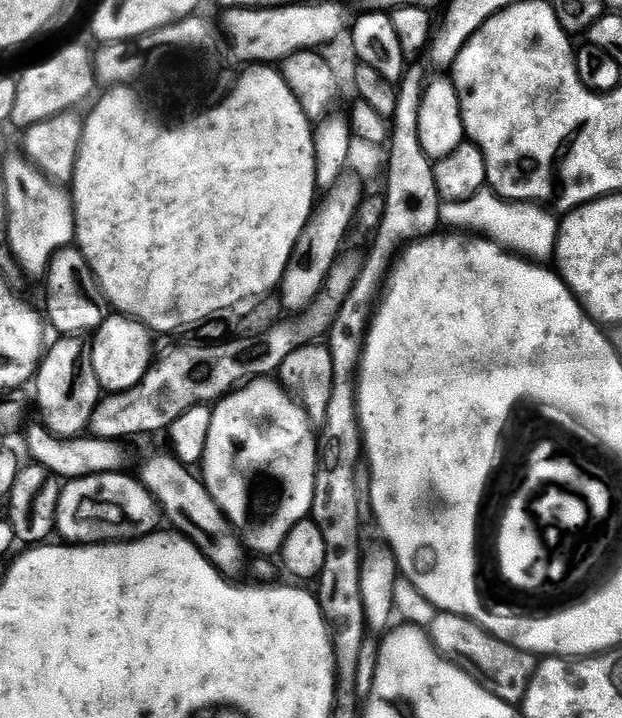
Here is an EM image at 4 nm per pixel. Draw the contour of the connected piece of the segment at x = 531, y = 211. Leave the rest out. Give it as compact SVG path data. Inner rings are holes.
M491 190L474 194L468 200L441 203L439 223L444 226L449 224L452 230L483 234L501 248L536 262L551 261L556 250L558 220L551 211L527 202L506 200Z

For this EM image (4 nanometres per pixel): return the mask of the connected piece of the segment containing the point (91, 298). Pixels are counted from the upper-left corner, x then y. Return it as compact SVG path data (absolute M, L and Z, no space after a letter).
M75 246L63 248L52 259L46 277L48 283L48 318L46 320L60 331L64 338L84 338L84 335L95 334L106 319L106 301L104 293L100 291L100 284L94 278L86 258Z

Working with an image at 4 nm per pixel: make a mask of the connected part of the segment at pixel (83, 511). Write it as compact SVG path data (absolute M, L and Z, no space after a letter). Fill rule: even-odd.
M123 471L103 472L93 476L83 476L77 480L69 480L61 487L56 511L56 532L65 541L76 546L86 544L119 544L130 540L141 540L143 536L150 536L162 524L160 504L148 493L133 475L123 476Z

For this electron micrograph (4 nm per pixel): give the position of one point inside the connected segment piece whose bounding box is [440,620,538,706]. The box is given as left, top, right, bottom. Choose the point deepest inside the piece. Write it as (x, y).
(477, 652)

